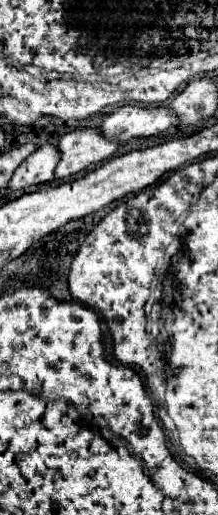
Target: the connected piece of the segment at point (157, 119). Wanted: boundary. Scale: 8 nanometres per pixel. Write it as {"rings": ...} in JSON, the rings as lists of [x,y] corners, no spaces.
{"rings":[[[122,105],[118,111],[108,115],[100,129],[108,139],[128,141],[132,137],[150,137],[166,131],[178,123],[178,115],[168,105],[160,107],[138,107]]]}

